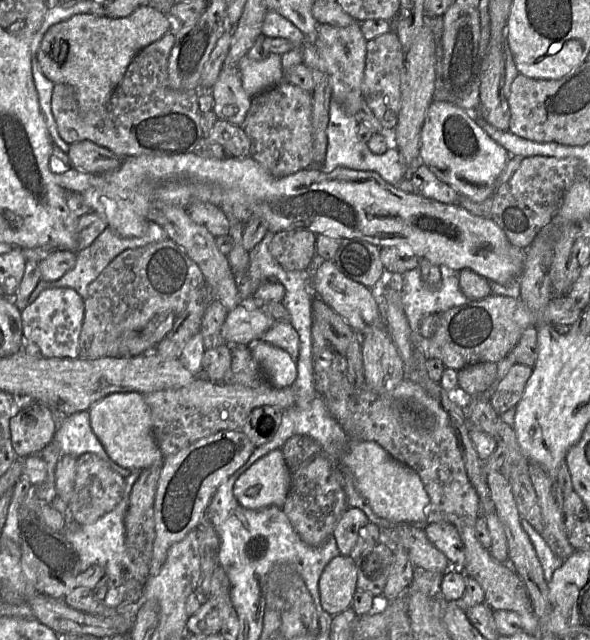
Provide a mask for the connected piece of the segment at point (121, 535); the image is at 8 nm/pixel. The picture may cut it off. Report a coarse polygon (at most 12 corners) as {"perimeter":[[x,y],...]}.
{"perimeter":[[141,470],[125,478],[123,497],[91,524],[63,534],[82,572],[108,576],[108,602],[123,604],[125,514]]}

